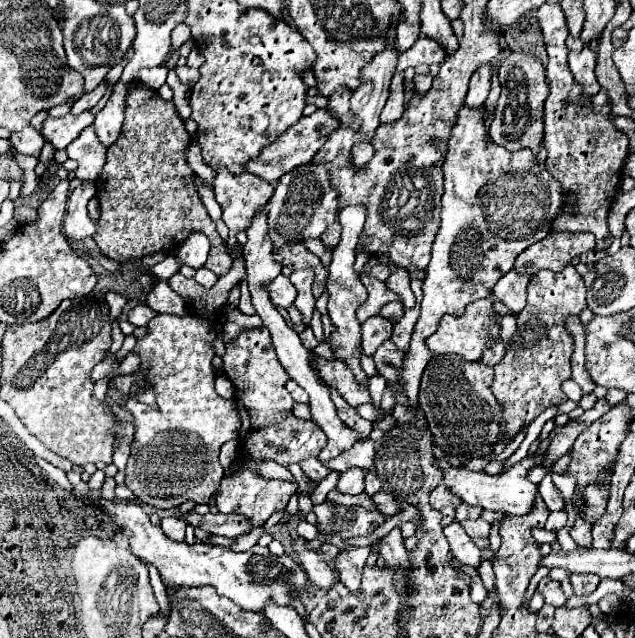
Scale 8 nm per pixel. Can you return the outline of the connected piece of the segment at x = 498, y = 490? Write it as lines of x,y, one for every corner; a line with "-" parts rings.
543,455
525,457
523,461
515,463
513,467
509,467
507,471
497,473
497,475
487,475
485,471
467,471
463,467
451,467
449,463
445,463
441,459
437,461
437,465
443,469
445,485
451,487
451,491
457,493
469,505
481,505
483,509
503,511
507,515
527,515
527,513
531,513
531,509
535,507
535,501
539,497
539,487
533,485
531,481
527,481
527,471
533,465
539,465
539,461
543,461

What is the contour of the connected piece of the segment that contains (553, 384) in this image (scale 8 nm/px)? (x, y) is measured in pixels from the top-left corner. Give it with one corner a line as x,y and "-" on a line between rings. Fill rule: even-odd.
567,265
561,273
543,271
531,277
527,289
527,309
517,315
519,335
513,337
507,355
495,365
493,393
503,405
503,439
515,437
523,425
529,425
539,413
551,405
561,405
567,395
561,391
561,383
571,377
571,353
573,337
567,331
567,317
579,315
587,309
585,285
573,265

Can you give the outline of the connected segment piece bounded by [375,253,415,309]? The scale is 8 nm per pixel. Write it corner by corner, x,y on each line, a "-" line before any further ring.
377,253
375,259
377,259
377,265
385,265
385,267
391,271
391,275
389,275
389,279
387,279
387,287
403,297
401,303
405,305
405,309
407,309
407,307
413,307
413,305
415,305
415,295
413,295
411,285
409,285
409,283
411,283
409,273
407,273
401,265
395,265
393,261
389,261
389,257
387,257
385,253

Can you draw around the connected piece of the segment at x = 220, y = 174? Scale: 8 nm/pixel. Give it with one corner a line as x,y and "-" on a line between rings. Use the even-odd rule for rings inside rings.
217,169
215,171
215,199
223,209
223,221
229,227
229,239
227,239
227,249
237,247
237,233
239,231
247,231
249,225
253,223
253,217
265,209
267,201
273,195
273,185
263,181
261,177
253,175
253,173
241,173
241,175
231,175
227,173
227,169

